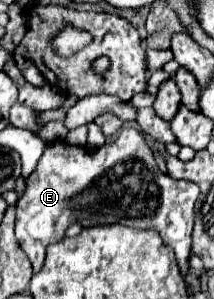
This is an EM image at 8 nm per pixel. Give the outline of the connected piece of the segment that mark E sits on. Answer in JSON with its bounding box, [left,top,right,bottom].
[16,129,198,275]

